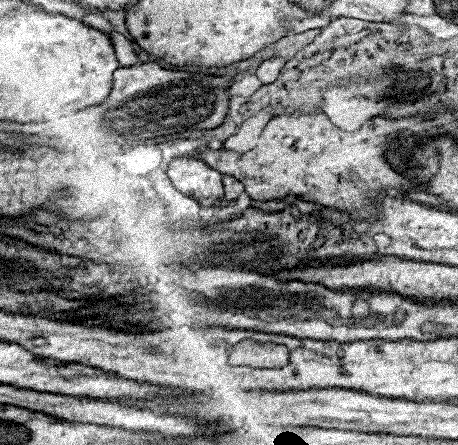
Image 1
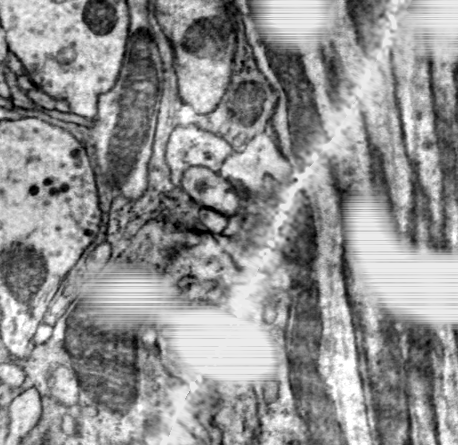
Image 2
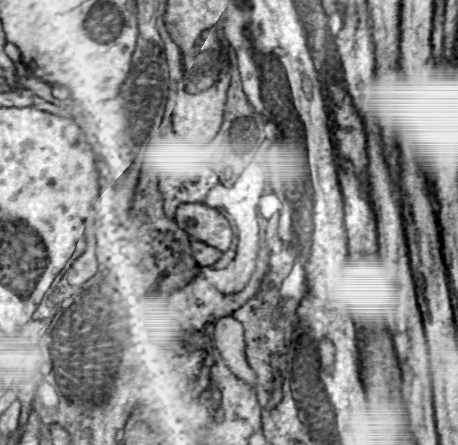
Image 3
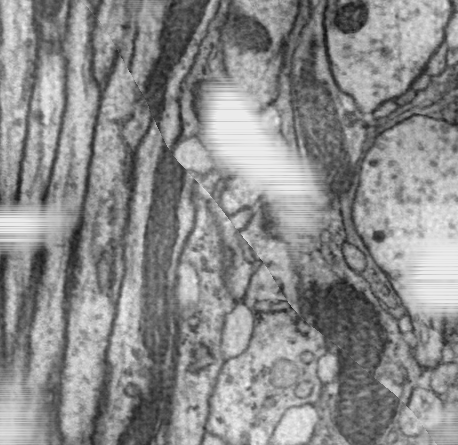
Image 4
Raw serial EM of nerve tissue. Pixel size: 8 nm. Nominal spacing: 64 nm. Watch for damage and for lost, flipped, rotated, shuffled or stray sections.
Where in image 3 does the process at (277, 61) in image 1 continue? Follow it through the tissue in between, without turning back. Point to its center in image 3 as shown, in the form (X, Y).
(82, 269)

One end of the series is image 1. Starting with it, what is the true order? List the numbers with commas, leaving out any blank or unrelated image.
1, 4, 2, 3

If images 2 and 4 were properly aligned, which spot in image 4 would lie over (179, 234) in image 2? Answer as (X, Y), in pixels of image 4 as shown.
(272, 231)

